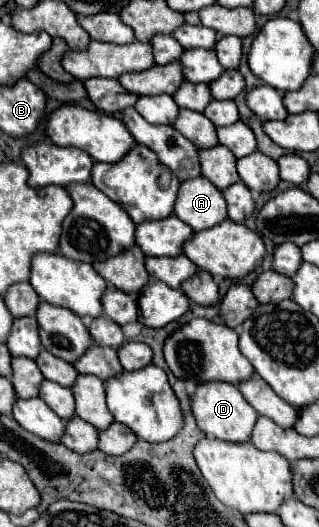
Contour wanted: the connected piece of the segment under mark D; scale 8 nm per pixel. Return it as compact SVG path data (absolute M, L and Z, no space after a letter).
M221 381L199 385L197 393L191 397L191 407L199 429L207 437L215 437L231 443L247 443L259 419L259 415L255 415L255 409L243 399L243 395L239 395L239 389L231 383L221 383Z

